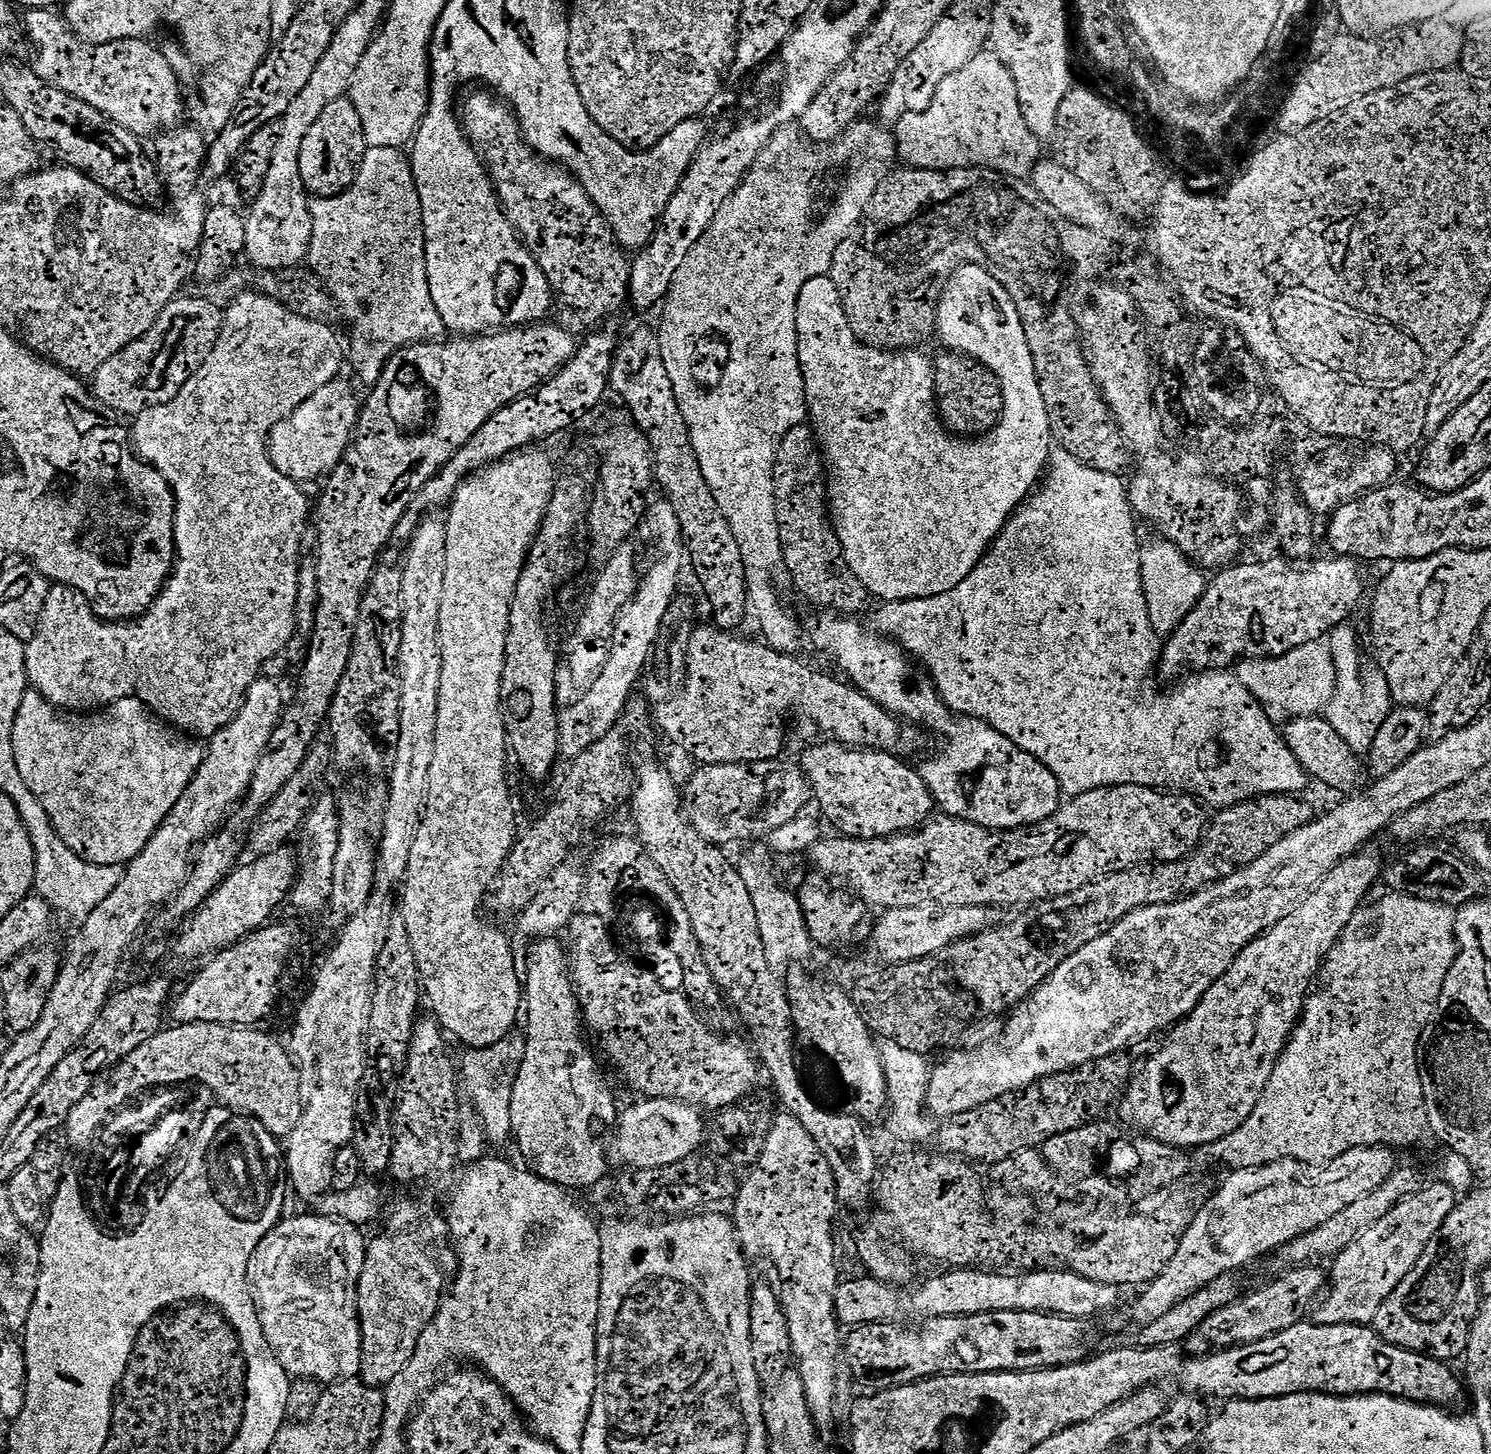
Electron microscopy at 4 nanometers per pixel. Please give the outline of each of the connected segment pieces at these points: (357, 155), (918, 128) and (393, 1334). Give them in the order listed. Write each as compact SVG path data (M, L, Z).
M351 98L330 102L330 106L326 106L322 114L318 114L318 122L310 126L310 134L306 134L302 142L302 154L298 158L298 166L302 174L304 191L313 197L343 194L355 180L365 149L362 118L358 118L354 102Z
M991 50L979 52L974 59L966 62L966 66L962 66L962 70L950 73L938 86L930 104L902 114L894 125L894 131L899 163L910 168L948 170L949 165L957 165L959 168L992 168L996 172L1024 178L1032 171L1030 163L1035 163L1042 156L1041 141L1037 140L1030 126L1026 126L1026 118L1022 118L1018 86L1014 86L1010 70L1006 70L1006 66Z
M429 1215L407 1231L397 1231L390 1236L380 1236L367 1245L368 1253L362 1266L362 1278L358 1282L356 1301L360 1311L360 1329L364 1331L364 1349L360 1363L359 1379L371 1388L383 1389L390 1383L394 1374L410 1362L410 1354L414 1354L414 1346L418 1346L418 1338L422 1330L434 1318L440 1302L446 1295L450 1281L458 1271L456 1249L452 1243L452 1231L448 1229L448 1221L443 1215Z

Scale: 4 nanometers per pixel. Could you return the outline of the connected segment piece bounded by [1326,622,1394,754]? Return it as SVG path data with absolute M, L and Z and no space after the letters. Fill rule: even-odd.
M1345 622L1330 633L1336 685L1326 709L1326 719L1352 752L1366 754L1371 749L1378 730L1394 709L1394 701L1383 672L1364 665L1364 660L1360 657L1360 644L1356 641L1356 632L1350 625L1351 623Z

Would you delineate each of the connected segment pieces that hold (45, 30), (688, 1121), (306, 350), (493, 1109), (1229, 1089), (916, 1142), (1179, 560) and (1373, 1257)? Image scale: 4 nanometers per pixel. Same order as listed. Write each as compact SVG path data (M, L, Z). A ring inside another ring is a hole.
M52 8L25 11L22 28L31 47L36 47L36 74L51 87L89 103L140 138L146 137L147 132L160 134L176 128L172 122L172 75L177 69L154 45L147 44L147 39L88 44L76 36L66 26L65 17Z
M649 1097L637 1100L619 1113L614 1136L608 1144L609 1157L629 1169L656 1169L688 1158L706 1140L703 1111L677 1097Z
M265 302L252 304L248 312L240 312L236 304L232 304L222 316L223 331L212 345L203 364L188 377L188 381L178 389L176 396L168 404L148 408L135 417L130 424L130 443L137 456L145 464L153 464L166 478L176 496L176 517L174 518L174 538L176 539L176 563L172 575L164 584L159 598L148 607L147 612L135 622L102 622L99 616L92 613L88 599L74 588L64 584L52 586L46 604L42 609L40 624L32 639L27 641L26 674L28 683L41 696L61 710L73 714L88 714L93 710L103 710L115 700L125 700L131 696L151 708L161 720L171 727L196 738L210 738L218 730L222 730L236 716L240 709L240 701L248 693L250 685L261 675L267 660L272 660L296 636L296 598L300 581L300 543L304 540L304 527L310 524L310 500L303 492L299 483L291 480L275 468L268 457L268 436L276 423L291 415L293 410L304 403L315 391L329 387L331 380L345 367L346 352L340 349L340 340L336 337L337 329L327 323L308 320L283 304ZM240 328L248 328L240 336Z
M519 1031L510 1032L501 1042L494 1046L473 1048L466 1052L462 1062L462 1080L472 1094L474 1106L480 1116L478 1118L481 1131L494 1144L502 1144L512 1136L510 1122L510 1098L513 1097L513 1084L517 1072L521 1068L522 1058L525 1057L525 1035Z
M1368 850L1357 851L1335 864L1273 928L1250 941L1237 954L1235 962L1213 982L1210 990L1206 990L1195 1010L1167 1033L1168 1041L1152 1052L1156 1060L1131 1073L1118 1104L1119 1119L1137 1133L1185 1150L1200 1148L1203 1144L1204 1147L1211 1146L1226 1138L1226 1134L1238 1130L1238 1126L1250 1118L1254 1106L1258 1106L1270 1082L1270 1074L1274 1074L1274 1066L1280 1061L1304 1011L1310 989L1328 951L1341 939L1344 927L1351 922L1353 914L1361 911L1363 904L1360 903L1367 898L1372 883L1376 879L1379 881L1381 876L1379 858L1371 856Z
M877 1037L875 1039L877 1052L881 1060L883 1074L887 1083L888 1114L892 1116L896 1130L890 1130L888 1139L904 1146L920 1146L934 1134L933 1119L927 1114L925 1103L927 1088L931 1074L929 1059L914 1050L907 1050L899 1046L896 1040Z
M1156 538L1153 544L1145 543L1141 547L1140 569L1152 628L1157 637L1167 637L1179 627L1203 596L1206 576L1200 573L1203 571L1193 561L1182 554L1182 550L1178 550L1178 546L1163 538Z
M1438 1180L1428 1187L1421 1187L1395 1205L1387 1216L1359 1231L1333 1259L1327 1286L1313 1301L1311 1319L1315 1323L1328 1325L1371 1325L1382 1302L1414 1268L1457 1203L1458 1198L1447 1181Z

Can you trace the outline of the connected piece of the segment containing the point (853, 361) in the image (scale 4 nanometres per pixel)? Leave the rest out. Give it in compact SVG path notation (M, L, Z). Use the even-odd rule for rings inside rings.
M968 268L968 270L970 271L969 274L964 275L964 277L955 278L951 287L944 289L940 303L936 306L936 328L928 328L928 332L924 332L924 336L920 336L920 340L912 340L912 344L872 344L872 340L864 340L864 336L860 336L860 332L856 332L856 328L852 328L852 316L846 316L848 312L848 300L842 300L838 294L838 286L833 282L831 275L810 278L810 282L806 282L806 286L802 286L802 290L798 294L796 337L798 338L798 358L800 359L802 378L804 379L804 398L808 402L810 426L819 428L819 437L822 438L822 443L825 446L826 458L838 460L834 464L848 464L848 482L850 482L848 486L850 488L846 492L846 518L838 518L840 536L844 539L844 548L847 548L850 570L856 575L858 582L862 582L866 586L869 597L874 598L874 596L877 596L878 599L885 600L885 602L891 602L893 600L921 600L924 597L944 594L953 586L961 584L979 562L981 548L986 548L988 539L991 539L992 533L998 532L998 530L1002 530L1007 526L1006 517L1013 516L1016 509L1020 507L1023 501L1028 499L1030 493L1037 487L1038 481L1045 475L1048 467L1048 454L1054 447L1050 418L1047 417L1046 405L1042 400L1038 378L1035 376L1034 359L1031 358L1030 346L1027 345L1028 333L1023 329L1018 310L1015 309L1013 303L1008 303L1007 296L997 287L996 283L992 283L992 280L989 280L988 276L984 276L984 273L976 271L976 268ZM944 356L960 356L960 360L972 360L972 364L976 364L976 368L980 368L980 372L984 372L984 376L992 376L992 380L996 380L996 392L1000 392L1002 414L999 415L998 422L992 420L992 424L988 424L988 428L984 428L984 432L960 432L960 428L952 428L952 424L948 424L948 416L944 416L944 404L940 404L940 376L936 376L936 372L940 372L940 360L944 360Z

